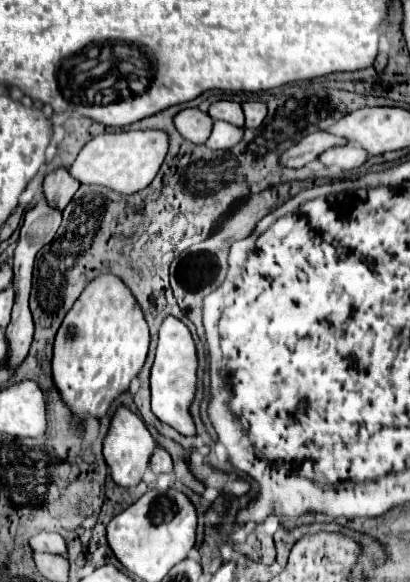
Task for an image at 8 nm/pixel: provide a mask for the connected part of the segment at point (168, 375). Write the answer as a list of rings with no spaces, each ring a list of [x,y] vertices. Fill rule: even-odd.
[[[172,315],[164,317],[158,331],[158,349],[156,349],[156,359],[152,365],[152,375],[150,375],[152,413],[162,423],[174,427],[182,435],[196,435],[192,417],[188,413],[188,407],[196,389],[196,365],[198,365],[196,347],[194,347],[188,327]]]

